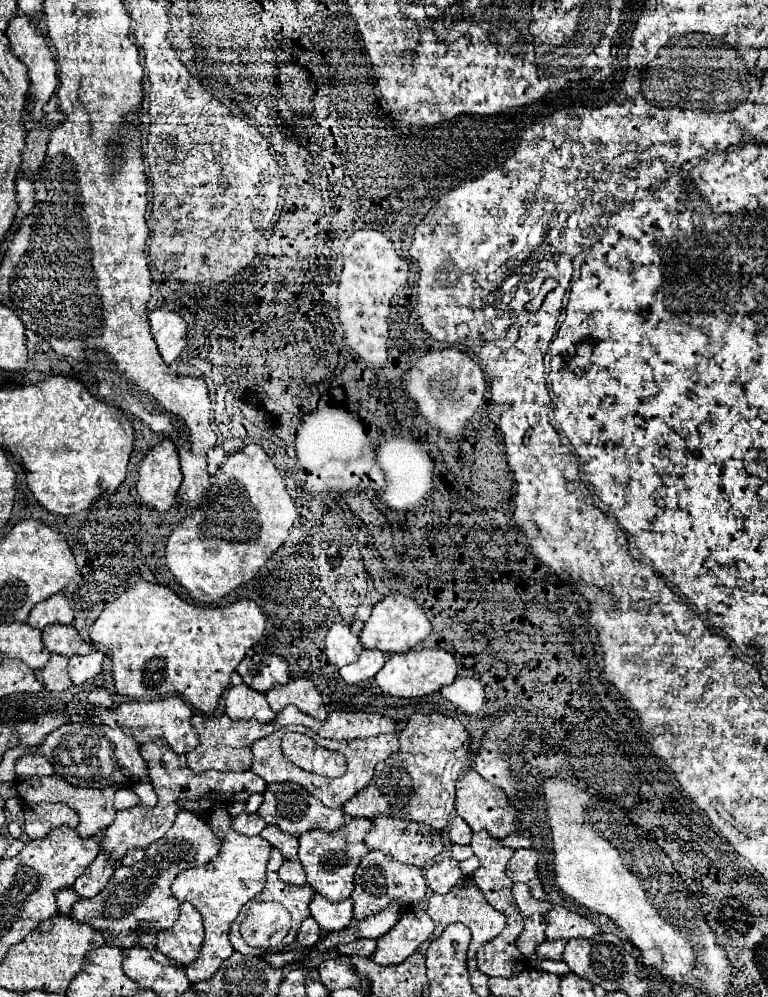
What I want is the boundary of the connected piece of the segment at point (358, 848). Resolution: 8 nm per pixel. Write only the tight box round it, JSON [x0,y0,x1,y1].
[299,818,371,902]

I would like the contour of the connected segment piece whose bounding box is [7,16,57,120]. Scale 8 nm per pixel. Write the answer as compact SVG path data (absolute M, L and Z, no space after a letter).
M11 18L9 22L9 28L7 28L7 38L11 40L11 50L15 56L19 56L19 60L25 62L25 66L29 68L29 78L31 78L31 90L29 90L29 98L33 98L33 110L31 110L31 116L35 120L41 120L45 116L43 112L43 106L49 102L49 98L53 96L55 92L55 86L57 86L57 66L55 66L55 60L51 56L51 48L49 48L49 42L47 38L41 34L39 26L31 20L31 18Z

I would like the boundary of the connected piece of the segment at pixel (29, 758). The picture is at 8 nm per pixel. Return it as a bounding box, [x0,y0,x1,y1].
[15,752,53,778]

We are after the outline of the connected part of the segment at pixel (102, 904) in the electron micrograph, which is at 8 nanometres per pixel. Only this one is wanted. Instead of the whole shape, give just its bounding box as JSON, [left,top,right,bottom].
[71,810,221,948]

